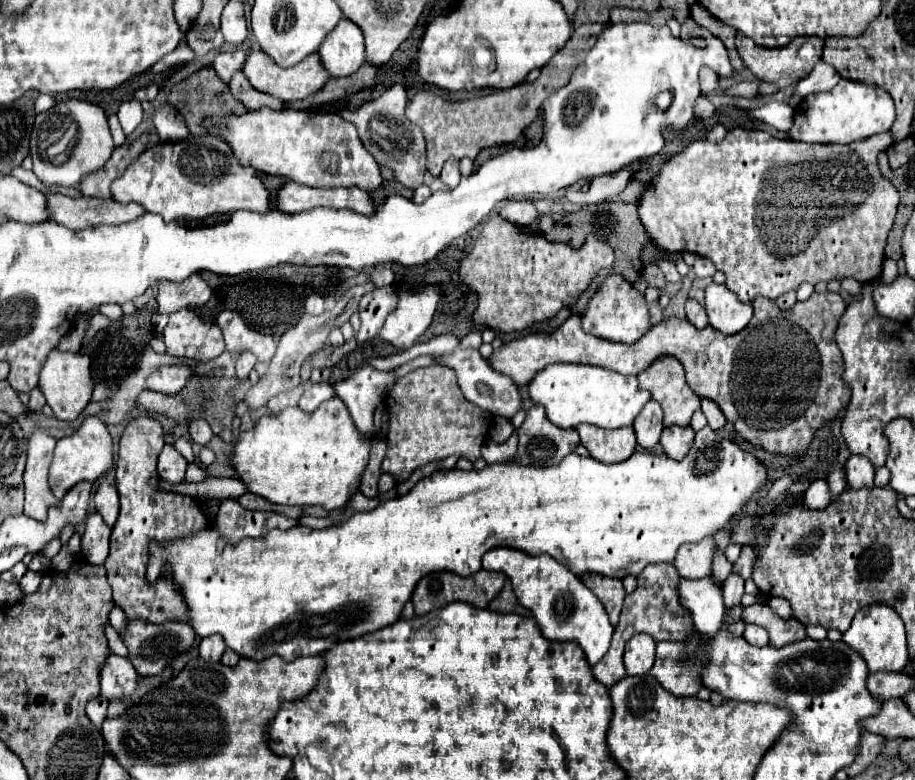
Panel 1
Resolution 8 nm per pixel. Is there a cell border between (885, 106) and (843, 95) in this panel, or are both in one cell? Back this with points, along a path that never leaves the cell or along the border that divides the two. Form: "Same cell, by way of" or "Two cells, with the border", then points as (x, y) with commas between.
Same cell, by way of (876, 113), (852, 108)

